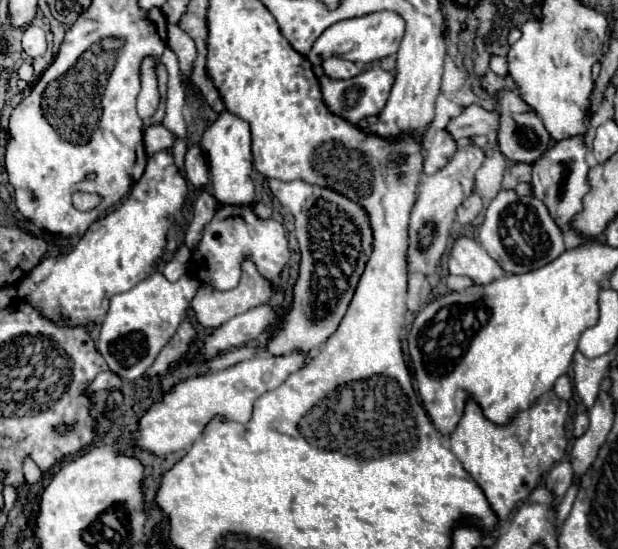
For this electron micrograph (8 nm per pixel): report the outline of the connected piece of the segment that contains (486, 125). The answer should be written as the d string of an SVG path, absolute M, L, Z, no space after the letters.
M478 104L468 106L458 118L450 120L448 124L448 132L452 134L454 140L460 138L472 138L476 134L488 134L488 132L496 132L498 130L498 122L500 122L500 114L498 112L490 112Z

